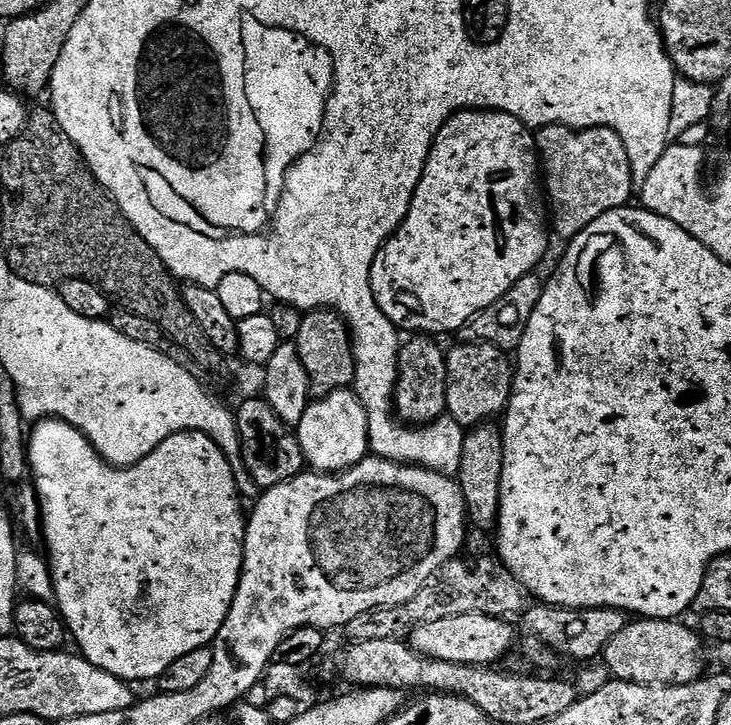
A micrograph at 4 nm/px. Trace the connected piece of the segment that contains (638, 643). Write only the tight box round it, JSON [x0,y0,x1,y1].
[602,619,705,684]

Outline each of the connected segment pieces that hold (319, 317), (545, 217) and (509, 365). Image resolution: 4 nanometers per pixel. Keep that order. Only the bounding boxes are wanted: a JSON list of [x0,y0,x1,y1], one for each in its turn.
[[294,308,356,398],[370,110,550,334],[446,343,514,430]]

